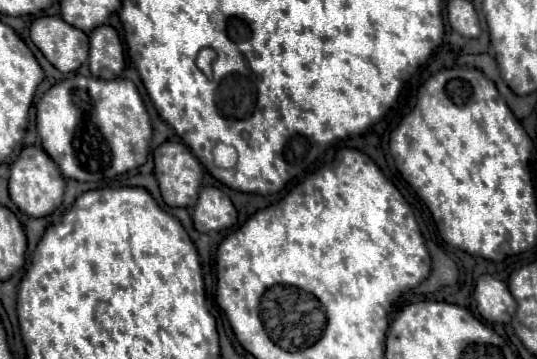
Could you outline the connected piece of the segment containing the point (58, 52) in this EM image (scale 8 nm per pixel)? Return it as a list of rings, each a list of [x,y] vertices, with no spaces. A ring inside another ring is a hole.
[[[41,16],[31,24],[31,40],[61,72],[73,72],[87,62],[89,36],[67,26],[61,16]]]

